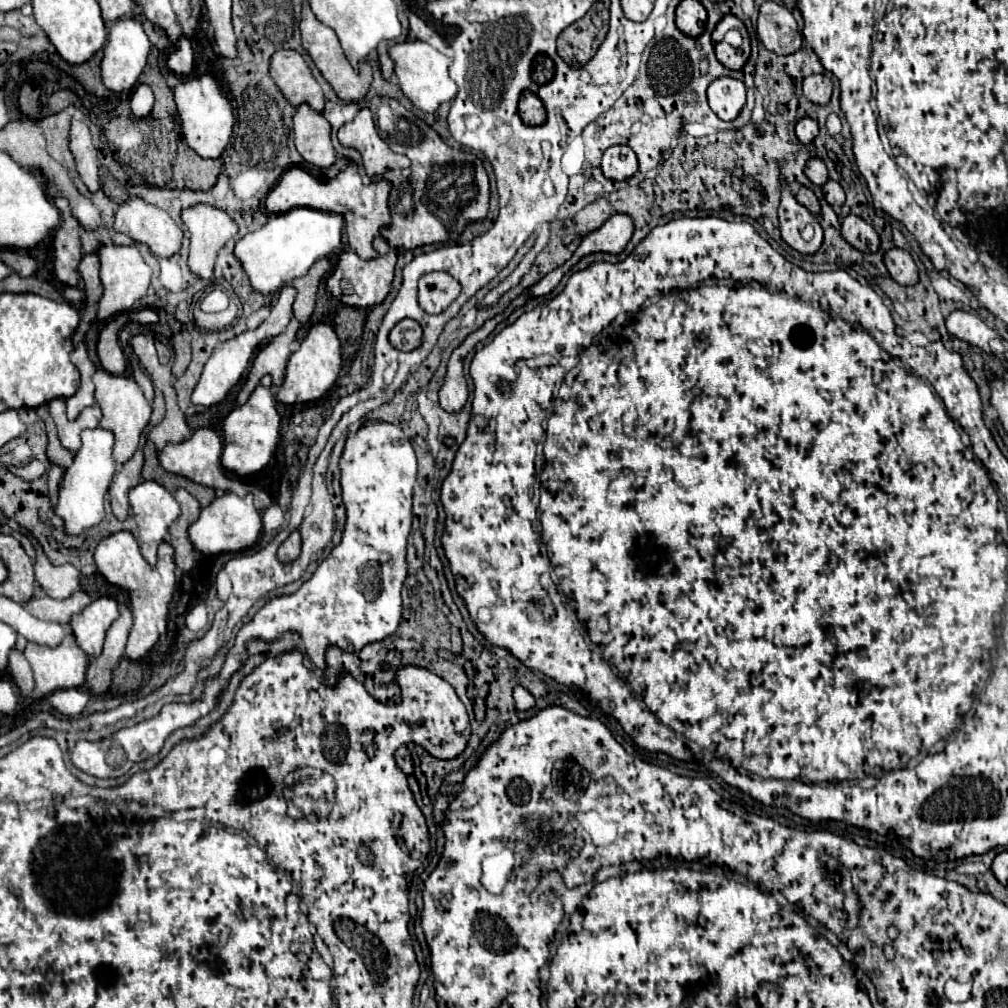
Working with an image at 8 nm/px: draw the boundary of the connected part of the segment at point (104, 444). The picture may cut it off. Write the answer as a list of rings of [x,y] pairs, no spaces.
[[[95,427],[95,429],[85,429],[81,433],[81,449],[75,453],[75,459],[71,467],[65,471],[63,485],[59,491],[59,503],[55,507],[55,513],[65,521],[65,531],[69,535],[79,535],[85,529],[101,523],[105,517],[103,503],[105,503],[105,493],[109,491],[113,473],[117,469],[111,449],[113,449],[113,433],[107,429]]]

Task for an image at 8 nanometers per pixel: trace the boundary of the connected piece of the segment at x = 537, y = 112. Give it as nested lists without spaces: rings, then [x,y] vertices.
[[[533,91],[521,93],[519,115],[521,115],[523,123],[527,123],[527,125],[541,125],[547,119],[543,101],[537,97],[537,93],[533,93]]]

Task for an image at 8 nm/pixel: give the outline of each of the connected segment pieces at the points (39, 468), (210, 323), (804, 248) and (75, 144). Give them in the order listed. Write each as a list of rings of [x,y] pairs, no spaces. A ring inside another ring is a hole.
[[[35,459],[25,467],[9,467],[9,469],[11,473],[17,473],[17,477],[21,477],[23,481],[37,481],[45,473],[45,465]]]
[[[230,296],[229,307],[221,313],[203,313],[195,301],[195,323],[205,331],[221,331],[230,326],[238,317],[237,298]]]
[[[781,179],[781,205],[779,205],[779,225],[781,225],[781,237],[783,241],[793,247],[799,253],[817,253],[821,243],[823,243],[823,231],[821,225],[817,223],[815,215],[809,213],[801,203],[795,201],[791,195],[789,183]],[[805,225],[813,225],[815,235],[811,241],[805,241],[801,237],[801,231]]]
[[[79,117],[71,119],[71,131],[69,131],[69,147],[75,157],[75,167],[81,177],[81,181],[87,185],[91,193],[99,189],[99,159],[97,149],[91,143],[91,133],[85,121]]]

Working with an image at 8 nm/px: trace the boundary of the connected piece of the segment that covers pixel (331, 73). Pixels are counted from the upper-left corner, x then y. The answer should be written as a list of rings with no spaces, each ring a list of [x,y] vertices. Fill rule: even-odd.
[[[299,23],[299,31],[301,31],[301,37],[303,37],[305,51],[309,53],[309,57],[313,59],[313,63],[321,71],[321,75],[329,81],[329,85],[333,87],[333,91],[337,93],[337,97],[345,99],[345,101],[361,101],[367,95],[367,89],[370,88],[373,81],[373,70],[367,61],[363,60],[359,63],[357,73],[349,65],[349,61],[345,59],[335,31],[329,29],[329,27],[325,27],[323,23]],[[359,74],[361,74],[360,77]]]

